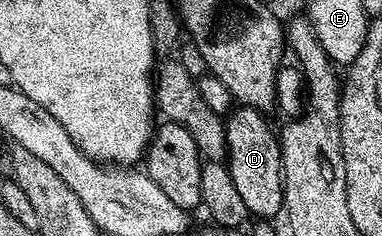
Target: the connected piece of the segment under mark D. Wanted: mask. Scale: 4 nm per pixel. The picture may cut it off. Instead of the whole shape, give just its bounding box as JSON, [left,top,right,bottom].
[224,105,284,220]

